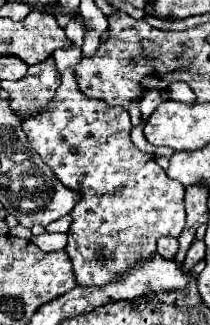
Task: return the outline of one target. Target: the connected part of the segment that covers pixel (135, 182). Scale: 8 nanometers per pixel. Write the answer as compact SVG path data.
M76 44L52 54L62 74L62 84L46 112L26 118L22 130L56 178L82 194L80 204L70 214L72 226L66 252L78 286L104 286L114 276L134 268L142 258L152 256L158 238L180 236L186 222L184 186L170 180L154 156L132 144L132 124L126 110L80 94L72 74L72 66L80 62L80 56L82 50Z

